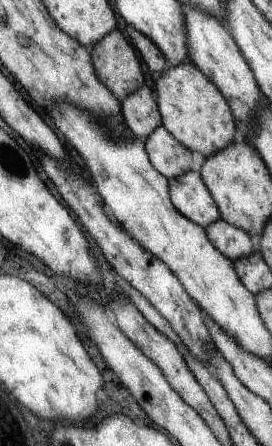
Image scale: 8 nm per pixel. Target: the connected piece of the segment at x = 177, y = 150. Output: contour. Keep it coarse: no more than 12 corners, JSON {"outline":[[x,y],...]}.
{"outline":[[164,126],[145,140],[152,164],[169,180],[192,172],[194,154]]}

